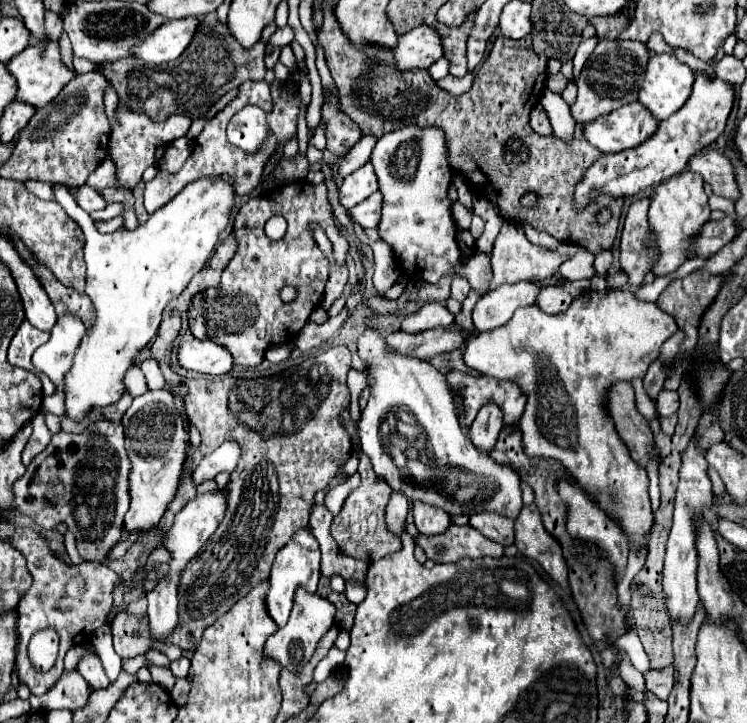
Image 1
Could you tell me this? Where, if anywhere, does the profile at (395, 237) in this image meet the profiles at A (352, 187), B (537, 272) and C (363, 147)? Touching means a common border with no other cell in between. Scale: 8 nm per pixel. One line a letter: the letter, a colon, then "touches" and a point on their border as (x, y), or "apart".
A: touches (375, 174)
B: touches (491, 273)
C: touches (372, 150)

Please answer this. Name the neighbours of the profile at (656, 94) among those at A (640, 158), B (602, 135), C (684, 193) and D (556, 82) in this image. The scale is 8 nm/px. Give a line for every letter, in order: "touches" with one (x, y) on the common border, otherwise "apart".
A: touches (684, 103)
B: touches (648, 111)
C: apart
D: apart

